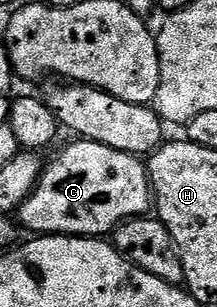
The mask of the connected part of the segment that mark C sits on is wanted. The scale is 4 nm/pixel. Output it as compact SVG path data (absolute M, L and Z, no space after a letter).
M74 140L74 143L72 143L71 146L68 147L67 150L64 151L63 154L60 155L59 158L56 159L55 162L51 164L51 166L49 163L49 165L47 165L45 169L43 169L42 177L38 179L38 187L35 190L33 190L32 193L30 193L29 198L27 198L26 201L23 202L22 205L18 207L16 211L16 218L17 217L19 218L19 219L17 218L17 221L20 223L20 226L21 226L20 221L22 221L23 228L26 230L31 230L29 233L34 236L73 236L75 238L102 238L103 236L109 235L111 232L117 230L118 227L121 226L123 222L129 222L130 219L132 218L140 218L140 217L149 215L151 213L151 210L152 210L151 182L150 182L150 177L147 174L147 163L143 161L141 157L131 156L129 154L122 154L120 153L119 150L113 150L112 148L108 148L107 146L101 147L100 149L98 143L96 142L87 142L85 140Z

